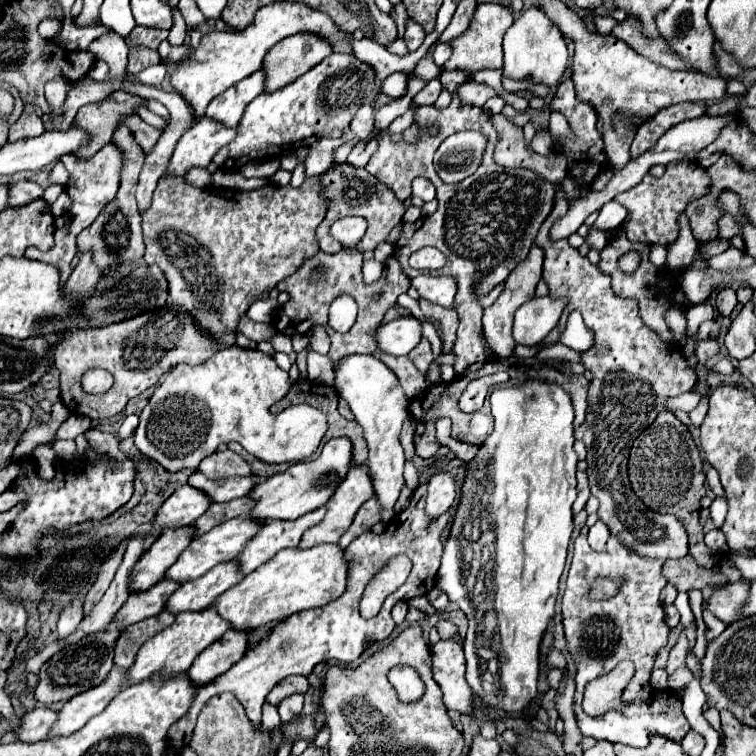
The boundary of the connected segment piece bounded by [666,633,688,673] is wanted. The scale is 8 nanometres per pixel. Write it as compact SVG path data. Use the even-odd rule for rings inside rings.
M682 633L682 635L680 635L680 639L678 639L678 643L674 645L674 649L670 651L668 667L666 667L666 671L668 671L668 673L672 673L676 667L680 667L680 665L684 665L684 663L686 663L686 649L688 649L688 643L686 643L686 635Z

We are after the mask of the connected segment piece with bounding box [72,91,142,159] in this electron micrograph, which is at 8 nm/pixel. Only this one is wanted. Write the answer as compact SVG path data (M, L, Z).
M116 91L114 95L110 95L108 99L100 101L100 103L92 103L92 105L84 105L76 119L74 125L88 131L88 135L92 139L88 139L86 145L78 147L72 155L78 155L82 159L92 157L102 145L106 145L112 137L114 127L120 125L120 119L124 113L132 111L142 105L142 99L124 91Z

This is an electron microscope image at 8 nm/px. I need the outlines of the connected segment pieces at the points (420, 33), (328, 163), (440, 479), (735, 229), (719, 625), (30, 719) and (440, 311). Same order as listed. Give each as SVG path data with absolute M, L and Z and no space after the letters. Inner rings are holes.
M408 19L408 27L406 27L406 37L404 37L404 41L406 41L408 49L410 49L410 51L416 51L416 49L418 49L420 45L422 45L424 37L426 37L424 29L422 29L422 27L418 25L418 23L412 23L412 21Z
M348 133L342 139L320 139L320 141L316 141L310 147L310 157L306 159L306 177L322 175L322 173L328 173L330 169L334 169L338 165L338 161L334 159L334 151L340 145L354 141L354 139L356 137L352 133Z
M448 473L434 475L428 481L428 497L426 497L426 515L428 519L440 517L444 511L448 511L456 501L456 485L454 479Z
M724 215L718 222L719 226L719 238L721 239L732 239L732 237L742 237L742 225L740 221L734 217L734 215Z
M704 609L704 623L706 623L706 627L708 627L708 631L706 631L706 643L710 645L710 643L726 629L726 623L722 623L722 621L716 619L714 615L710 615L710 611L706 611L706 609Z
M36 707L22 717L22 723L14 735L24 743L42 741L44 735L48 735L48 727L52 727L52 719L56 719L56 711L48 707Z
M420 299L419 306L425 317L439 321L442 330L442 354L452 352L458 328L458 315L456 311L433 304L426 299Z

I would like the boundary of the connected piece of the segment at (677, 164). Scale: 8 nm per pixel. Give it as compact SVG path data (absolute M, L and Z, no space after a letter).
M672 161L666 165L662 177L644 175L644 179L636 187L616 197L616 201L628 209L628 221L624 225L626 237L630 241L642 241L648 245L674 243L680 233L678 219L684 213L686 205L692 199L700 199L708 193L710 193L710 177L706 175L706 169L698 161Z

